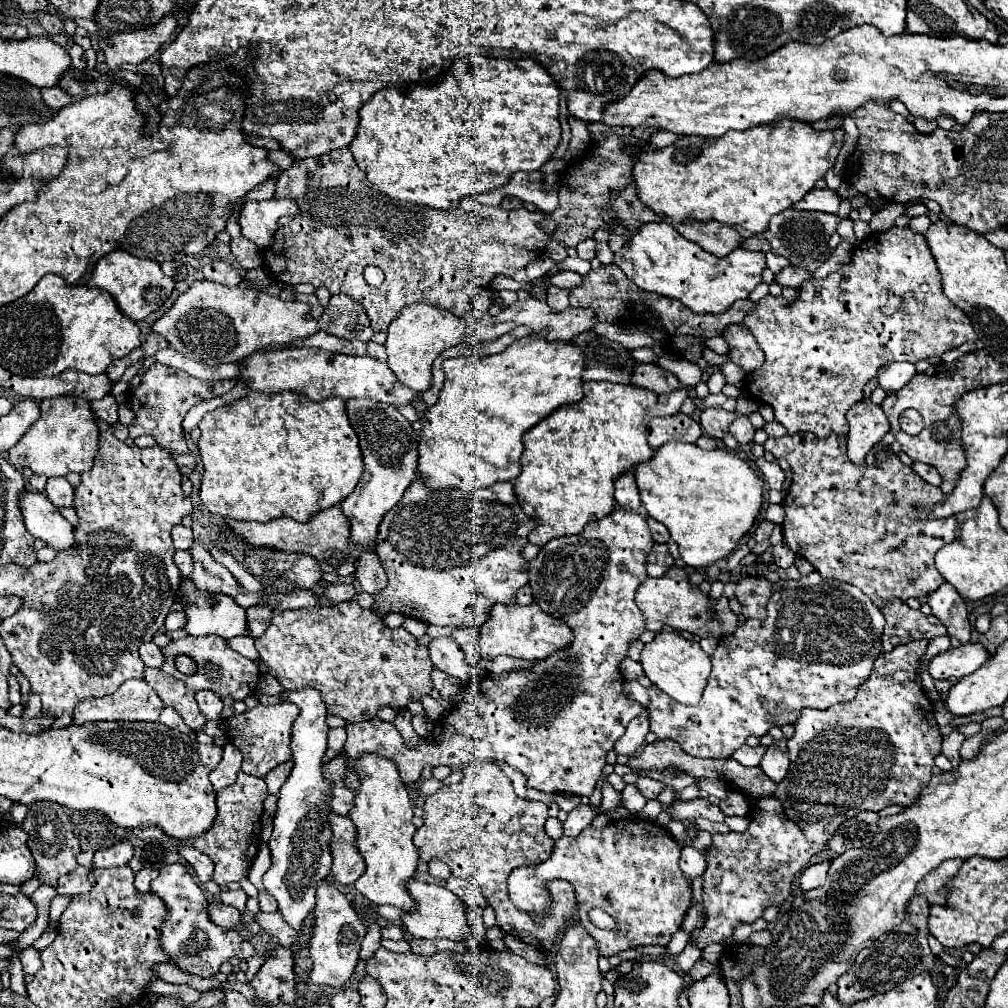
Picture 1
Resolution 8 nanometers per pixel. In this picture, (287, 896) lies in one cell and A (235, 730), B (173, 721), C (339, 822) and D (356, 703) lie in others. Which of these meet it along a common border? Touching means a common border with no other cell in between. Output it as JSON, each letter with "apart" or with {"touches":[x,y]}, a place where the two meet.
{"A":{"touches":[292,724]},"B":"apart","C":{"touches":[329,843]},"D":{"touches":[315,690]}}

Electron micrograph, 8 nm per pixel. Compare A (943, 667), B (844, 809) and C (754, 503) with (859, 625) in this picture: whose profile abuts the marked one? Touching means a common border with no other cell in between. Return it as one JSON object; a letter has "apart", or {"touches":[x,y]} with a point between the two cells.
{"A":"apart","B":{"touches":[845,701]},"C":"apart"}

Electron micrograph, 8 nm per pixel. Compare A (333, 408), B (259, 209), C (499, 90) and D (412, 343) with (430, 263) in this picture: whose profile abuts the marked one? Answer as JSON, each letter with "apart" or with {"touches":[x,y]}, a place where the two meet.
{"A":"apart","B":{"touches":[283,216]},"C":{"touches":[401,199]},"D":{"touches":[424,303]}}

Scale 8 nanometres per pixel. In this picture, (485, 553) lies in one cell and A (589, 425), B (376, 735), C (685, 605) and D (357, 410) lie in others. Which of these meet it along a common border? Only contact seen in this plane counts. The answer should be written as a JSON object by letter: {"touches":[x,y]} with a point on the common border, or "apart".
{"A":{"touches":[523,511]},"B":{"touches":[528,573]},"C":"apart","D":{"touches":[389,510]}}

